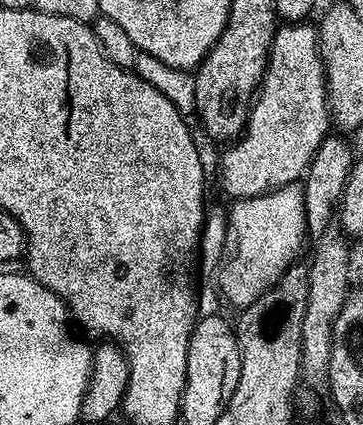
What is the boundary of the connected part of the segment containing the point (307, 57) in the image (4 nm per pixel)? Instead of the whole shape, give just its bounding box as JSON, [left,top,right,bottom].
[217,24,332,199]

